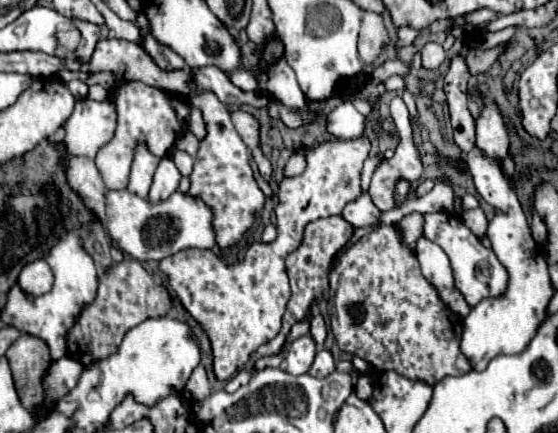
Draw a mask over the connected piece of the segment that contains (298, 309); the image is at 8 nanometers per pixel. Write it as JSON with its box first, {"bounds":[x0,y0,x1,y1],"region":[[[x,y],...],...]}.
{"bounds":[254,217,354,357],"region":[[[326,217],[326,219],[318,219],[318,221],[312,221],[312,223],[306,225],[306,233],[304,233],[302,245],[294,253],[290,253],[286,257],[286,271],[288,271],[292,295],[290,295],[290,301],[288,301],[288,307],[286,307],[286,313],[284,313],[284,319],[282,319],[282,329],[280,329],[280,333],[274,339],[270,339],[268,343],[264,343],[264,345],[260,345],[256,349],[256,353],[254,353],[256,357],[266,357],[266,355],[278,355],[278,353],[282,353],[286,337],[288,337],[292,325],[300,323],[300,321],[306,321],[306,319],[312,317],[310,315],[312,307],[328,291],[330,261],[342,249],[342,245],[346,245],[350,241],[352,233],[354,233],[354,225],[350,225],[342,217]]]}

